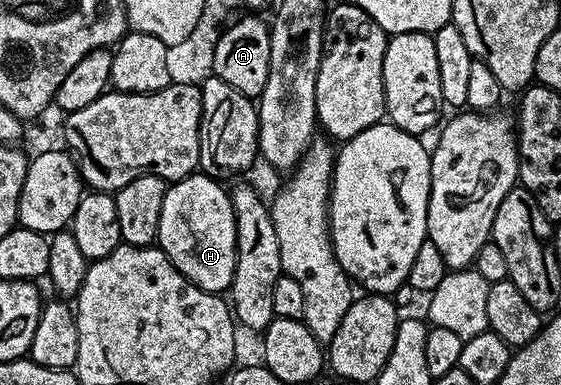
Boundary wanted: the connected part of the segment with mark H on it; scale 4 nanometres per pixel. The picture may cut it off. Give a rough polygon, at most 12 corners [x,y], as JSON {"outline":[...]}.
{"outline":[[212,175],[170,182],[156,246],[199,289],[228,292],[235,213]]}

